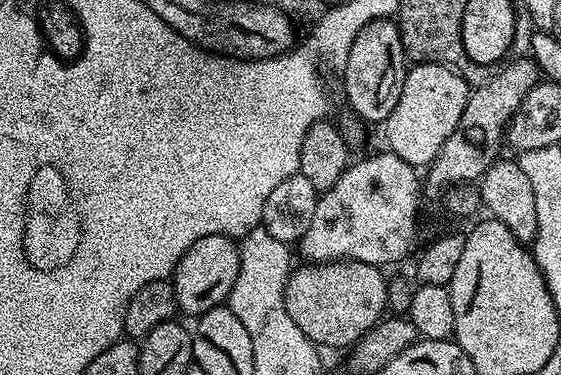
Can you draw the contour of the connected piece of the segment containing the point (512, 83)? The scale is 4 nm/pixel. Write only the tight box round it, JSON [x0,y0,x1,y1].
[427,55,539,191]

